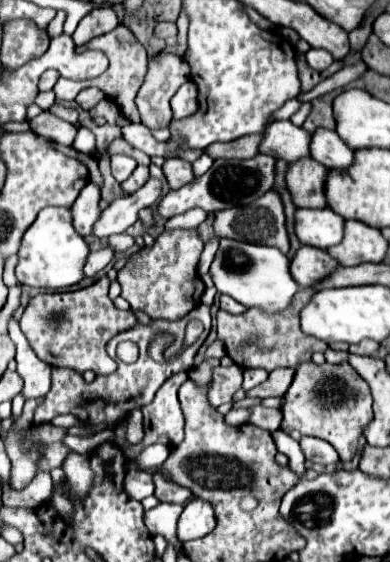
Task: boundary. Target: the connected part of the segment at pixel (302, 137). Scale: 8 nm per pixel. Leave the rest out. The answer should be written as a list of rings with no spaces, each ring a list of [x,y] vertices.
[[[277,120],[265,130],[259,150],[291,164],[301,158],[309,158],[309,146],[311,134],[307,130],[291,124],[291,120]]]

